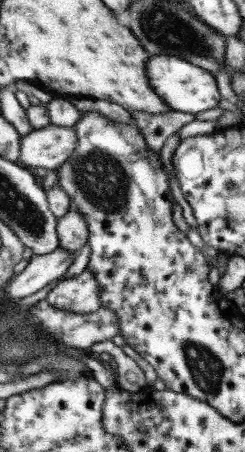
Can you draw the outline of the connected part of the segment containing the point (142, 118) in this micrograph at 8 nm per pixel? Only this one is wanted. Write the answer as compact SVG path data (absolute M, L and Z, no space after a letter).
M182 111L165 112L165 114L149 114L149 112L130 112L133 119L137 120L141 134L145 136L149 148L160 154L161 148L167 144L167 140L177 133L185 124L197 120L197 116Z

